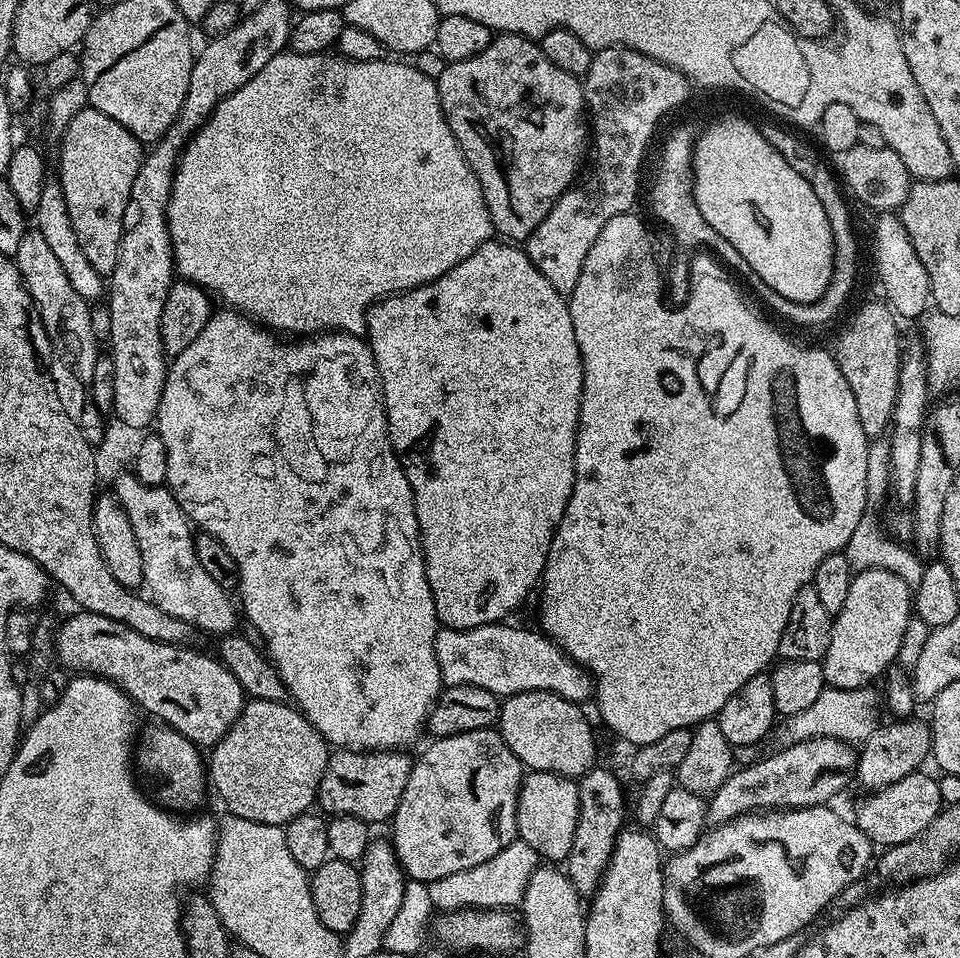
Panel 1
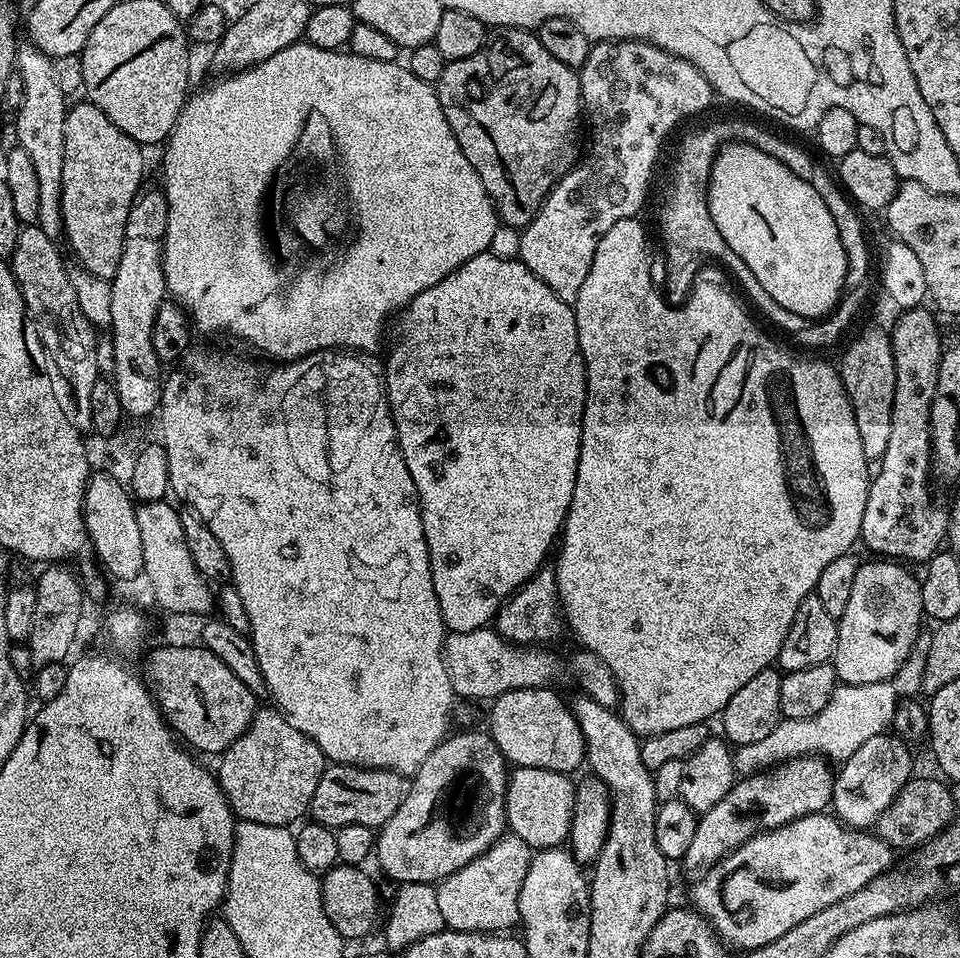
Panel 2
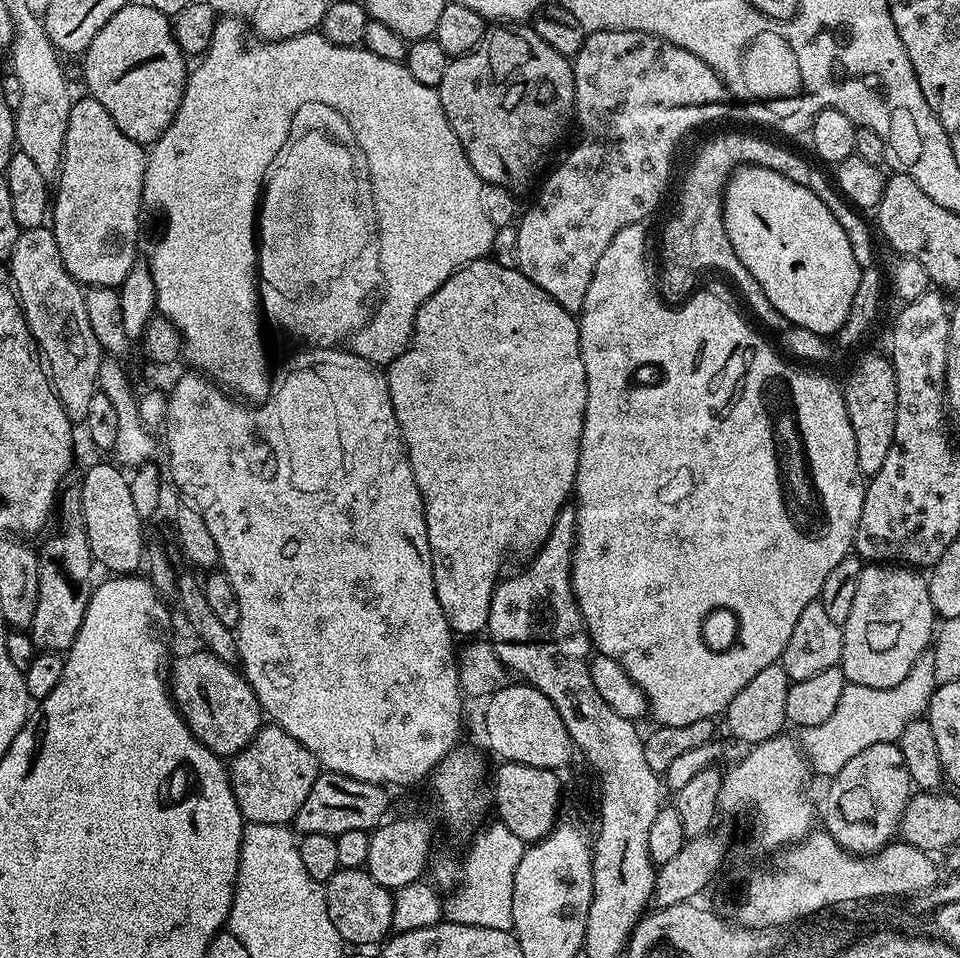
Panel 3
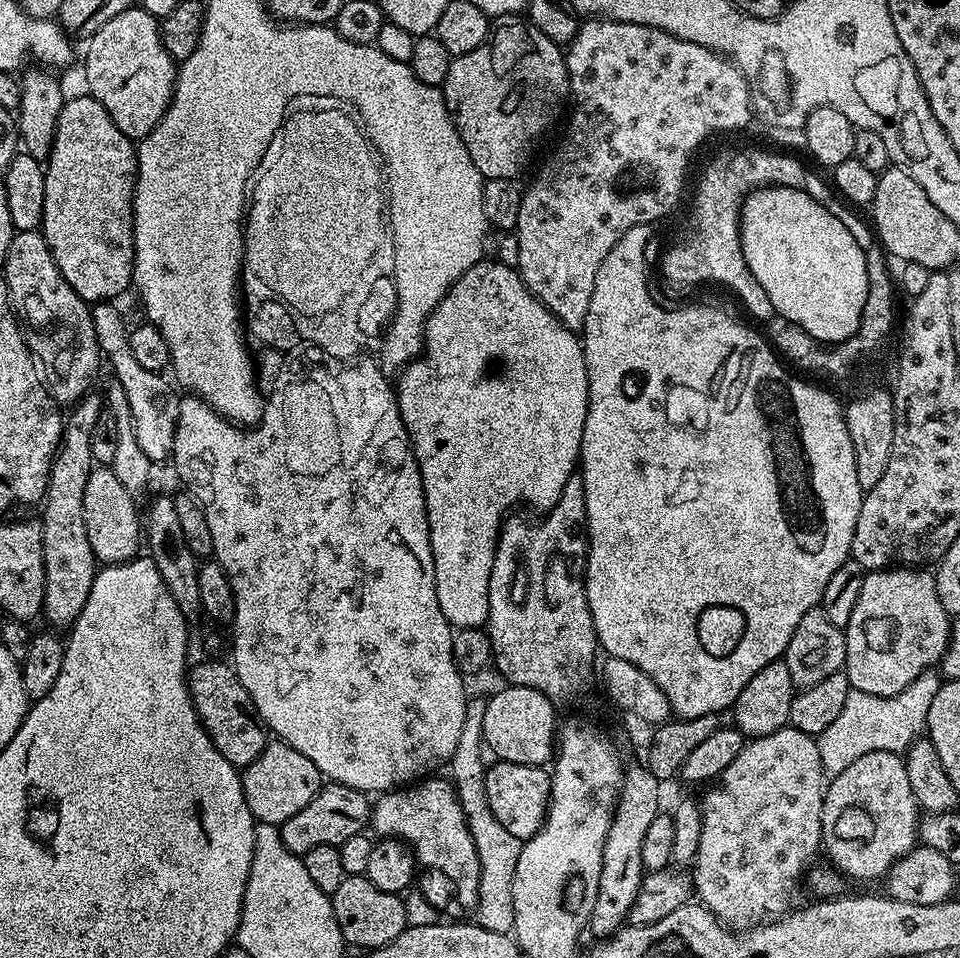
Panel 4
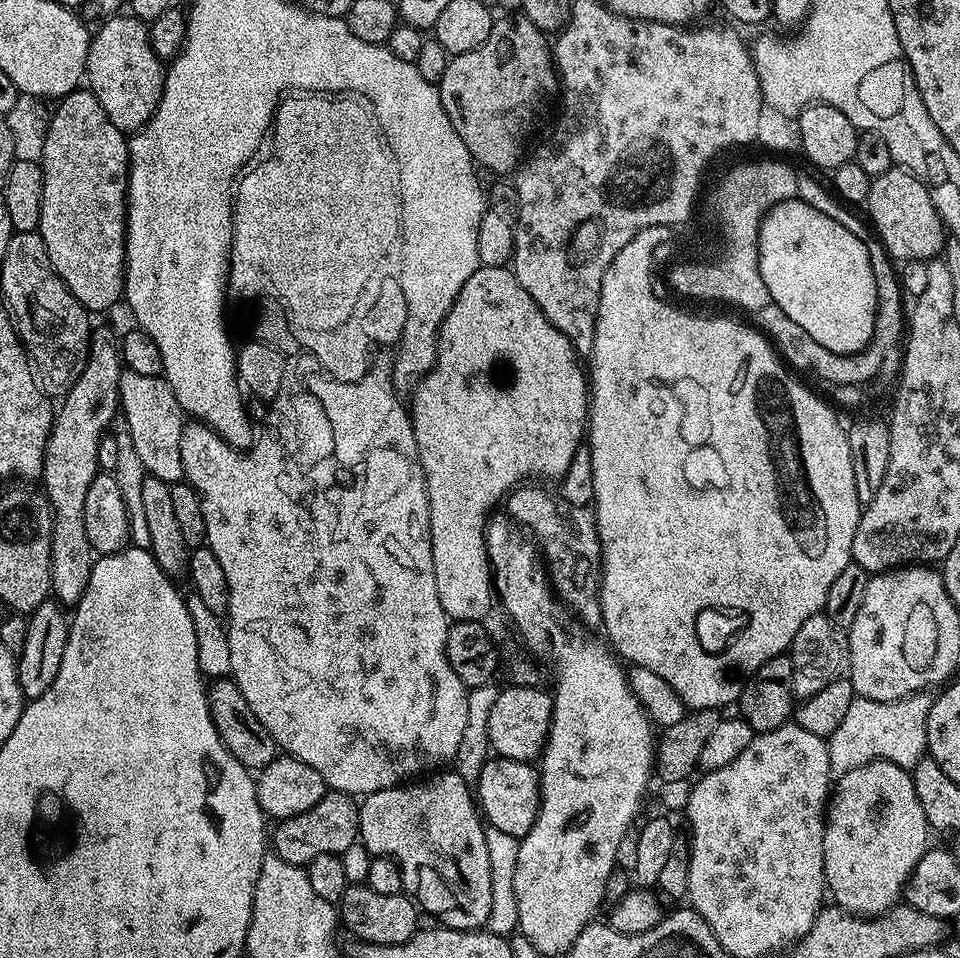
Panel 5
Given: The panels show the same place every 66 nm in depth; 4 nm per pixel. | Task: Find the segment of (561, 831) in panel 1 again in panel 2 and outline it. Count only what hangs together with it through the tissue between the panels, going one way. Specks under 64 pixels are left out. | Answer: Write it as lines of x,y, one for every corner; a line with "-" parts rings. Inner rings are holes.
513,767
508,773
504,799
507,831
522,838
533,850
561,847
570,834
575,793
576,785
571,775
541,768

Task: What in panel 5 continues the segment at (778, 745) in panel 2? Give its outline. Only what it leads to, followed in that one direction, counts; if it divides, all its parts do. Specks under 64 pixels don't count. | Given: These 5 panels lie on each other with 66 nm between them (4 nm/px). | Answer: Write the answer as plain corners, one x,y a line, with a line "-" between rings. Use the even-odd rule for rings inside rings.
927,691
915,692
912,696
890,702
857,696
850,702
846,718
842,718
838,730
827,737
833,777
844,776
850,770
858,770
858,766
866,766
875,760
885,760
912,770
928,751
926,722
930,718
932,702
933,697

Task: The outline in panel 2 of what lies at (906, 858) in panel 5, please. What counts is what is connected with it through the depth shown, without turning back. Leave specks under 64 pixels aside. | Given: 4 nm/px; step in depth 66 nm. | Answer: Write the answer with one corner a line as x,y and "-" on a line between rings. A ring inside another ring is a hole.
885,734
870,738
870,742
858,746
858,750
854,750
854,754
850,754
850,758
839,765
835,773
831,807
849,829
871,829
904,785
913,779
911,751
913,749
898,735

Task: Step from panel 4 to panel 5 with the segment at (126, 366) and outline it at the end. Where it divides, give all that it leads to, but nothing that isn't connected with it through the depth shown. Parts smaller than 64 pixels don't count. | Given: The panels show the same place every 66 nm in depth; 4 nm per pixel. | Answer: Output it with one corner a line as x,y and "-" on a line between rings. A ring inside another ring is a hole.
121,371
118,408
126,418
132,448
138,453
138,458
142,458
145,473
170,485
181,483
184,480
184,467
180,443
186,414
163,375
147,376

